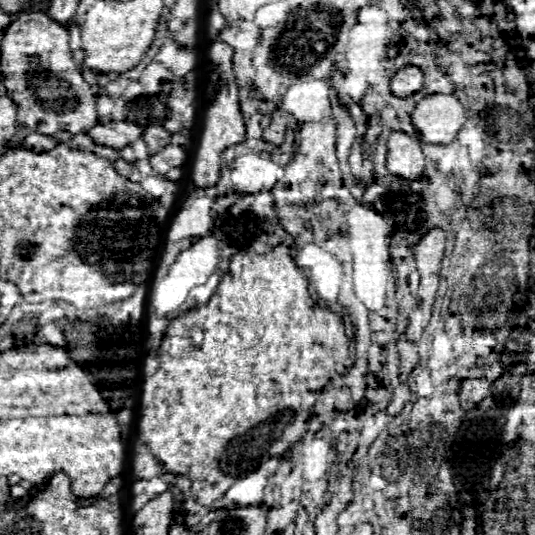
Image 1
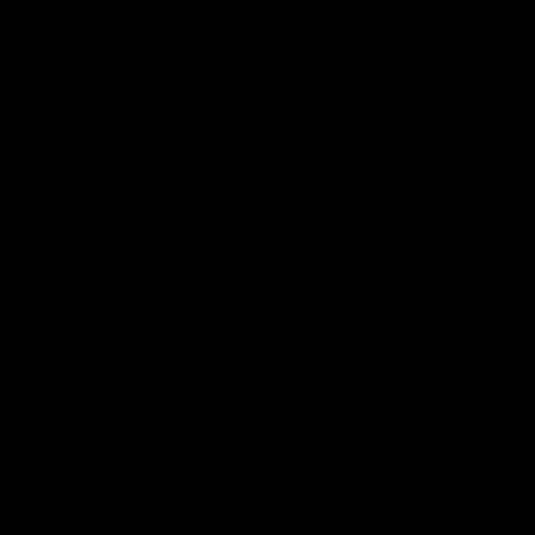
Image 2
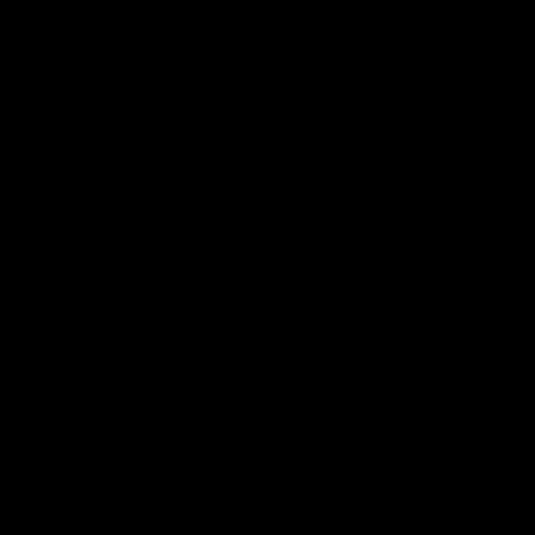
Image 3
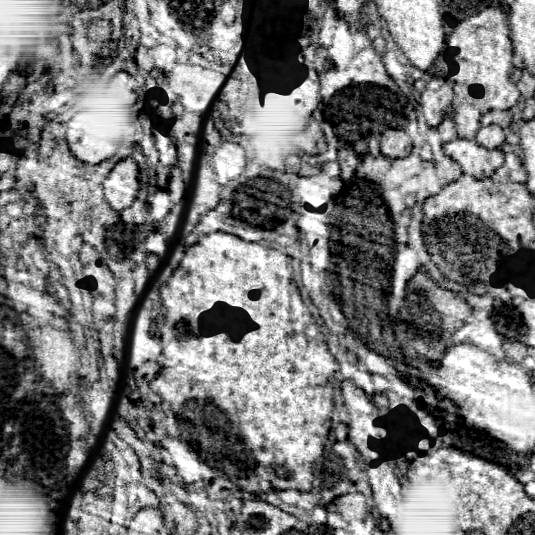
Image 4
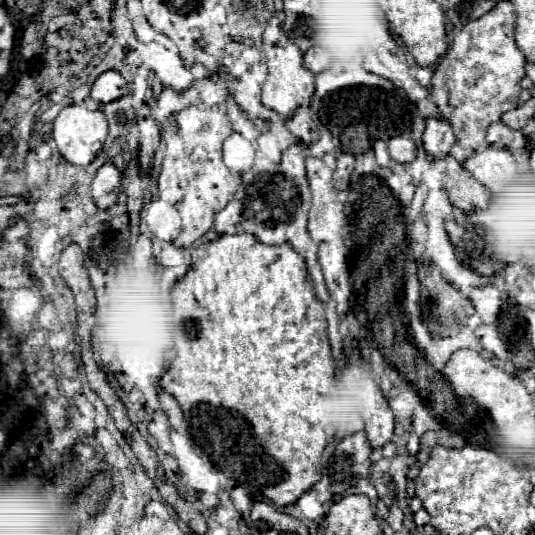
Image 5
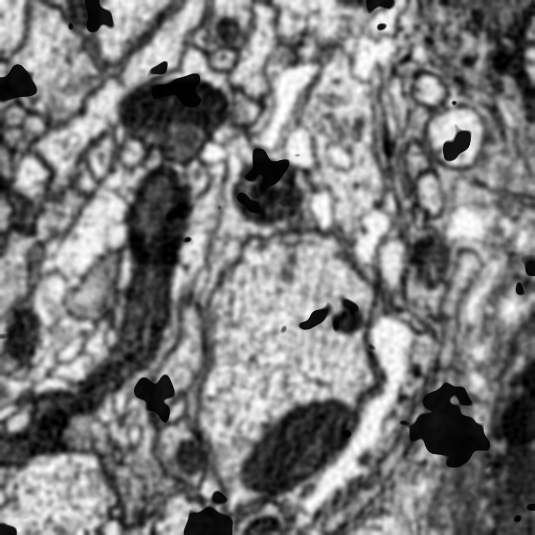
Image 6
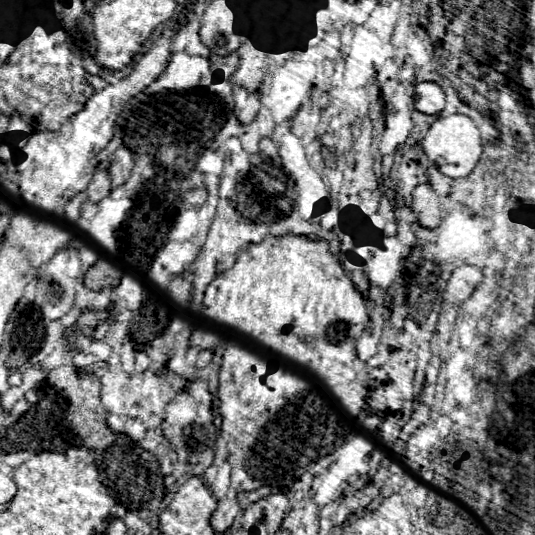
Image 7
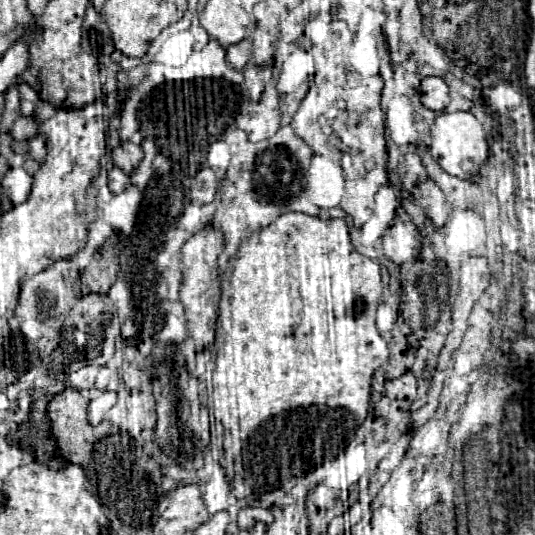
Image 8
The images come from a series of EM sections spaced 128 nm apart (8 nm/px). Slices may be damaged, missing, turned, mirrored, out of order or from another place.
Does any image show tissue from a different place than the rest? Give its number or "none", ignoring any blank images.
none

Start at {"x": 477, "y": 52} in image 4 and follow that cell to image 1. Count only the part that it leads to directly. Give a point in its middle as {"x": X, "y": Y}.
{"x": 0, "y": 126}

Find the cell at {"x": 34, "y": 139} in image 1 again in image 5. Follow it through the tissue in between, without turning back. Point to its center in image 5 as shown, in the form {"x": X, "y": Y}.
{"x": 498, "y": 136}

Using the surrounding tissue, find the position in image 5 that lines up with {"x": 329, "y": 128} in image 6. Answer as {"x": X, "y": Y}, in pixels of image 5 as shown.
{"x": 205, "y": 128}

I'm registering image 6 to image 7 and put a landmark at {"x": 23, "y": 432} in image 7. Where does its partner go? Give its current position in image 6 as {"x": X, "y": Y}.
{"x": 16, "y": 442}

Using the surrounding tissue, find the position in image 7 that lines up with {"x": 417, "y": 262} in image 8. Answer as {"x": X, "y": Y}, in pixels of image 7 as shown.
{"x": 407, "y": 275}

